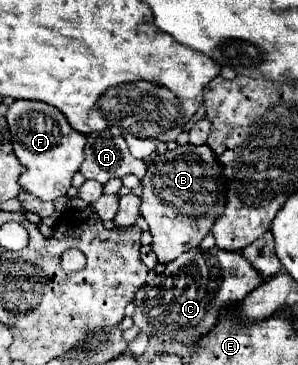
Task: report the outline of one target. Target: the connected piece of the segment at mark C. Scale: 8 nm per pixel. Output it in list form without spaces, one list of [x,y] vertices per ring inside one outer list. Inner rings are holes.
[[[216,246],[210,250],[192,248],[168,264],[164,274],[156,276],[136,292],[134,324],[148,336],[158,336],[160,340],[196,344],[196,340],[208,334],[214,326],[218,310],[238,304],[264,280],[266,276],[260,276],[240,252],[228,252]]]

